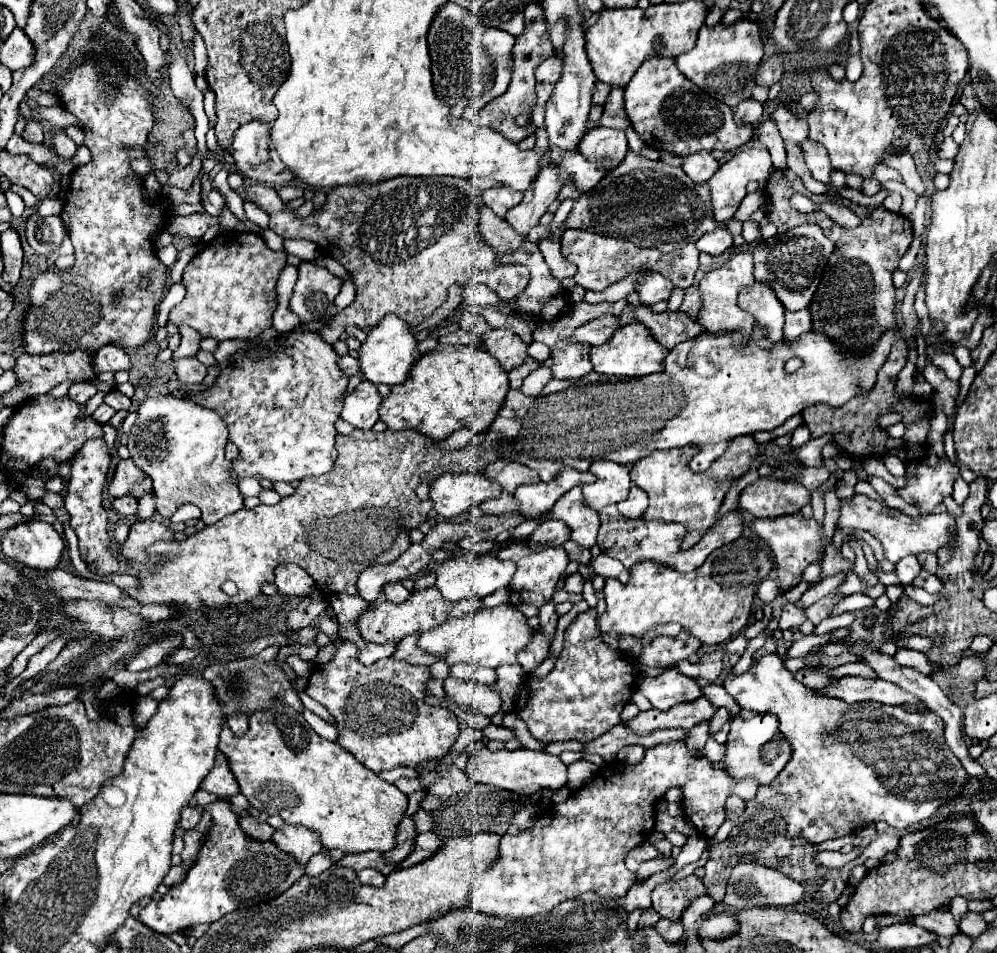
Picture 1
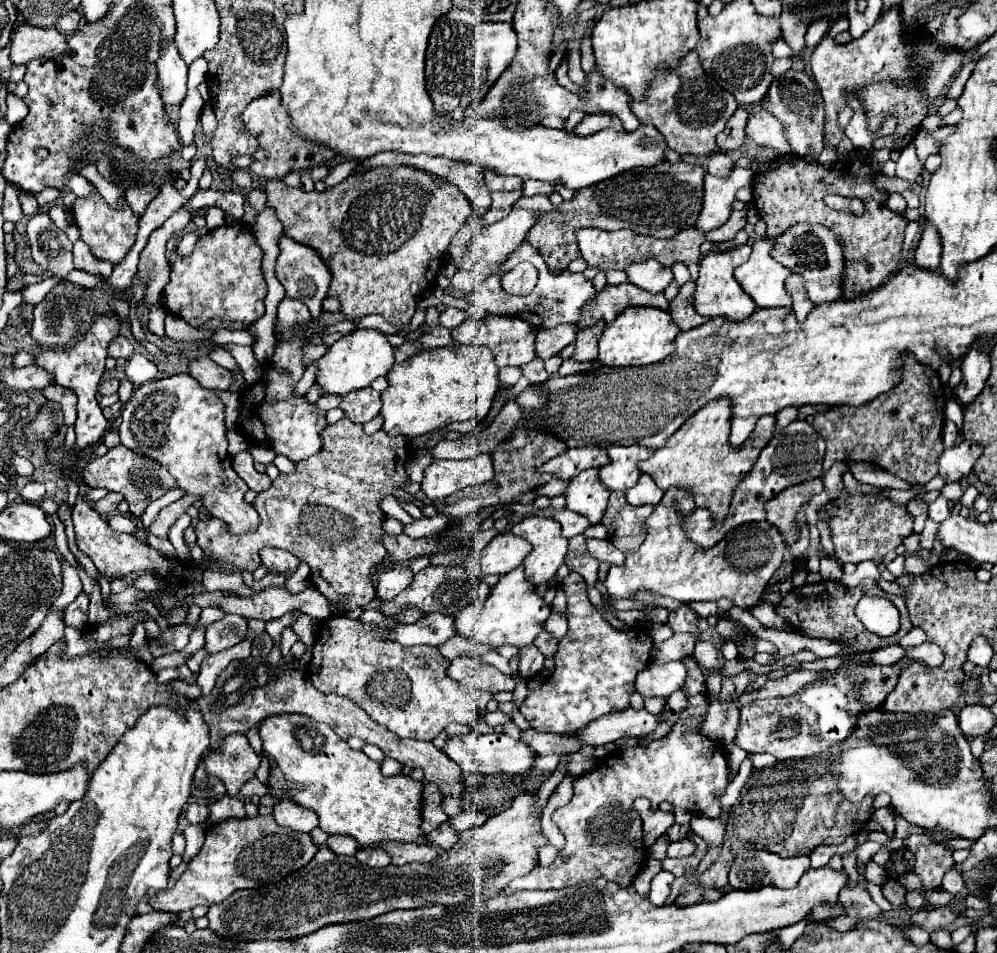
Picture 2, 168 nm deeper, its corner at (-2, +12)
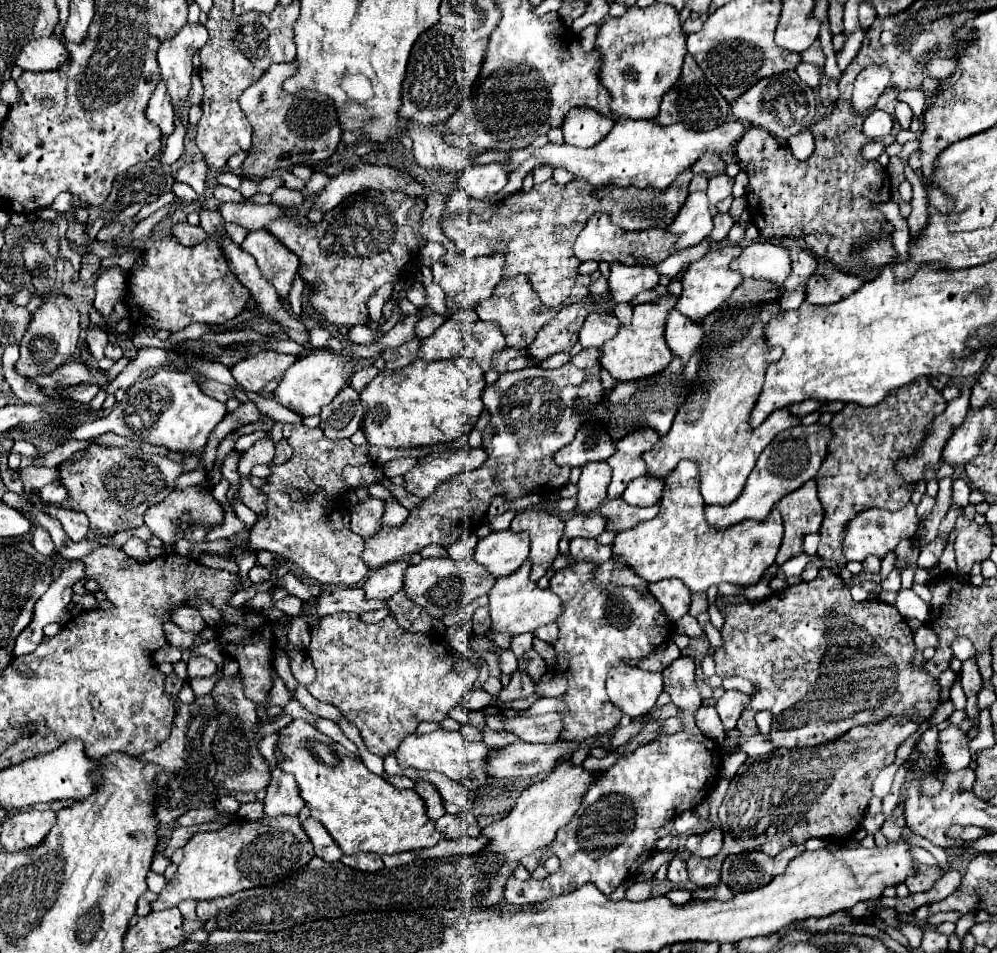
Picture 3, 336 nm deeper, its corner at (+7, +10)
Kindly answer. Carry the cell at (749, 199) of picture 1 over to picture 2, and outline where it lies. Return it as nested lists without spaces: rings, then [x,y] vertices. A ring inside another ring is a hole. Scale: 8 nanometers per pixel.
[[[745,208],[739,210],[739,212],[731,212],[729,220],[727,220],[721,228],[715,228],[715,230],[707,232],[705,238],[707,238],[709,242],[727,242],[727,240],[735,238],[735,234],[747,224],[745,216],[747,216],[747,210],[745,210]]]

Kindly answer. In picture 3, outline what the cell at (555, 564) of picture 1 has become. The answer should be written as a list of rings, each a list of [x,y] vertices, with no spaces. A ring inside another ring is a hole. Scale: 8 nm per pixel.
[[[526,510],[512,520],[512,532],[526,532],[530,536],[530,578],[538,582],[558,556],[558,542],[562,538],[564,522],[548,510]]]

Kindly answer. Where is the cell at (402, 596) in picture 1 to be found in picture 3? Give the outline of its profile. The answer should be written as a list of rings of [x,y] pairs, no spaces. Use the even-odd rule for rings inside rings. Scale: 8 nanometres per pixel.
[[[398,560],[370,574],[362,586],[366,592],[366,598],[368,600],[388,600],[390,596],[394,596],[398,590],[402,590],[406,568],[408,568],[408,562]]]

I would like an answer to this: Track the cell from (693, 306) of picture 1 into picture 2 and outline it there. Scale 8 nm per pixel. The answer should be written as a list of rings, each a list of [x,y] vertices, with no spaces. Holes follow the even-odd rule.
[[[687,282],[681,286],[677,298],[669,304],[669,314],[671,314],[671,320],[673,324],[677,324],[683,332],[685,330],[691,330],[691,328],[697,328],[701,326],[707,318],[703,318],[701,314],[695,312],[691,300],[693,300],[693,288],[695,284],[693,282]]]

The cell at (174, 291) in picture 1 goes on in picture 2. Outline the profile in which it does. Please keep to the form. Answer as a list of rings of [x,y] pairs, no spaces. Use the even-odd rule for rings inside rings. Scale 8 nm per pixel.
[[[151,312],[151,314],[149,314],[149,322],[147,322],[147,328],[149,328],[153,334],[157,334],[159,338],[165,338],[163,318],[165,318],[165,312]]]

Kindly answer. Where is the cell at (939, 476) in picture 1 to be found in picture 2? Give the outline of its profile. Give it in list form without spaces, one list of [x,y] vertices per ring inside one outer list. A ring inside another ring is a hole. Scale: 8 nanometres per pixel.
[[[963,440],[959,446],[949,448],[941,454],[939,458],[939,474],[947,480],[947,482],[955,482],[961,480],[963,476],[967,476],[973,468],[973,464],[979,460],[981,456],[981,446],[977,442],[971,440]]]

